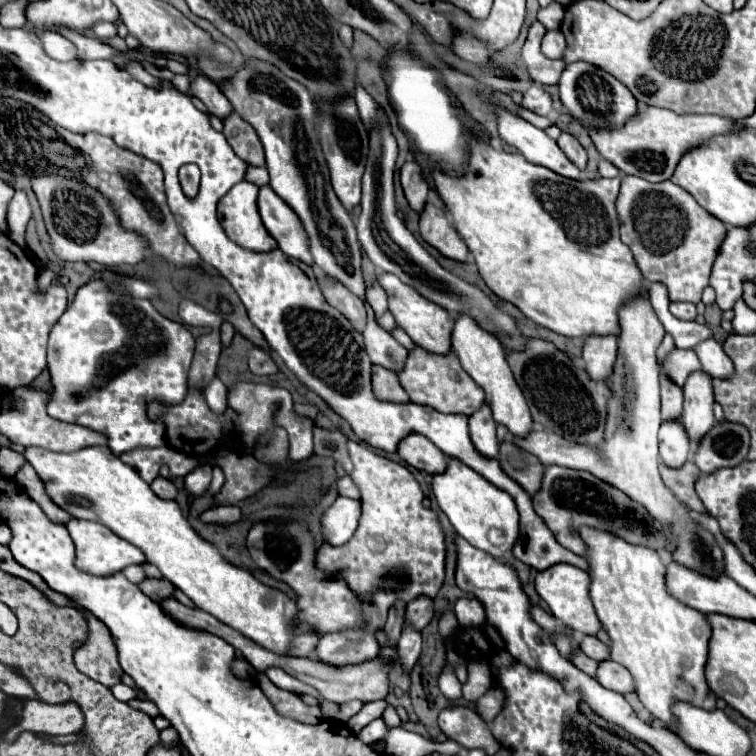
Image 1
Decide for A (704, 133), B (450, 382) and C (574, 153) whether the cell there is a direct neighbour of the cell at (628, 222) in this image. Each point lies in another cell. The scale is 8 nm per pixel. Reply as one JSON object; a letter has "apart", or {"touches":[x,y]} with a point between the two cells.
{"A":{"touches":[645,179]},"B":"apart","C":"apart"}

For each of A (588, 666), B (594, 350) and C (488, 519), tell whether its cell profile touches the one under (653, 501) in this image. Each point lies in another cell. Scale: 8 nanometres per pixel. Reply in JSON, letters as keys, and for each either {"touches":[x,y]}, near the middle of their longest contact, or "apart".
{"A":"apart","B":{"touches":[615,359]},"C":"apart"}

